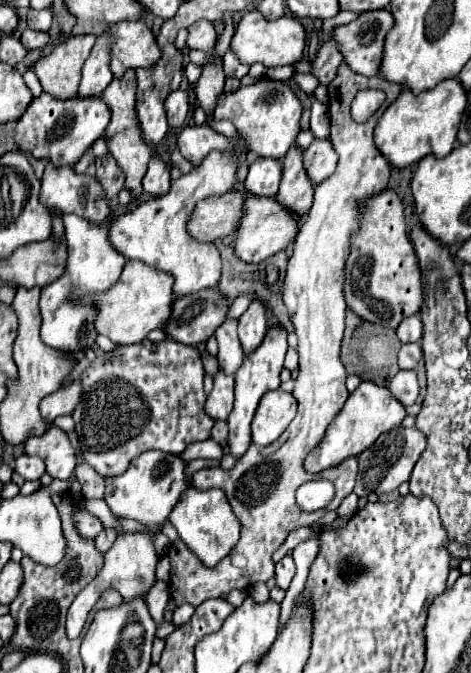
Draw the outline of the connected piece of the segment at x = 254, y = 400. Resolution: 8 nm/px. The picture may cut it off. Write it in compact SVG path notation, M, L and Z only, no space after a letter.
M276 325L272 329L268 329L264 341L260 343L258 349L252 351L252 355L248 353L244 357L244 363L240 365L240 369L234 373L234 379L236 379L236 403L234 403L234 411L230 413L228 417L228 429L230 429L230 435L228 435L228 445L230 445L230 451L232 455L240 457L246 453L246 449L250 447L252 439L250 439L250 423L256 415L256 409L258 409L258 403L262 399L262 395L270 389L278 389L280 387L280 371L282 371L282 363L284 363L284 355L286 355L286 329Z

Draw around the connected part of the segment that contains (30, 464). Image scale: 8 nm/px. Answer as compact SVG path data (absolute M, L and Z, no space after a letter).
M22 455L22 457L16 459L16 467L14 467L14 471L20 473L24 479L38 481L38 479L44 475L44 463L42 463L42 459Z

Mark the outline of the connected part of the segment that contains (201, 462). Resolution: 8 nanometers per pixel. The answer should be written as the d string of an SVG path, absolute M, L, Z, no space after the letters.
M196 459L191 462L189 462L189 465L186 469L186 476L188 476L189 479L191 479L192 475L201 469L204 469L205 467L219 467L219 461L218 460L207 460L207 459Z

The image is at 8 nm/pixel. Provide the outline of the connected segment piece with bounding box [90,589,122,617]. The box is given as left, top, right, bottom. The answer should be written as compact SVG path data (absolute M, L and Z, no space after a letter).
M108 589L108 591L104 591L102 595L100 595L102 599L98 599L98 603L92 607L92 617L94 617L94 613L96 611L100 611L100 609L108 609L108 607L114 607L114 605L118 605L120 601L122 601L122 597L120 597L120 593L118 591L114 591L114 589Z

